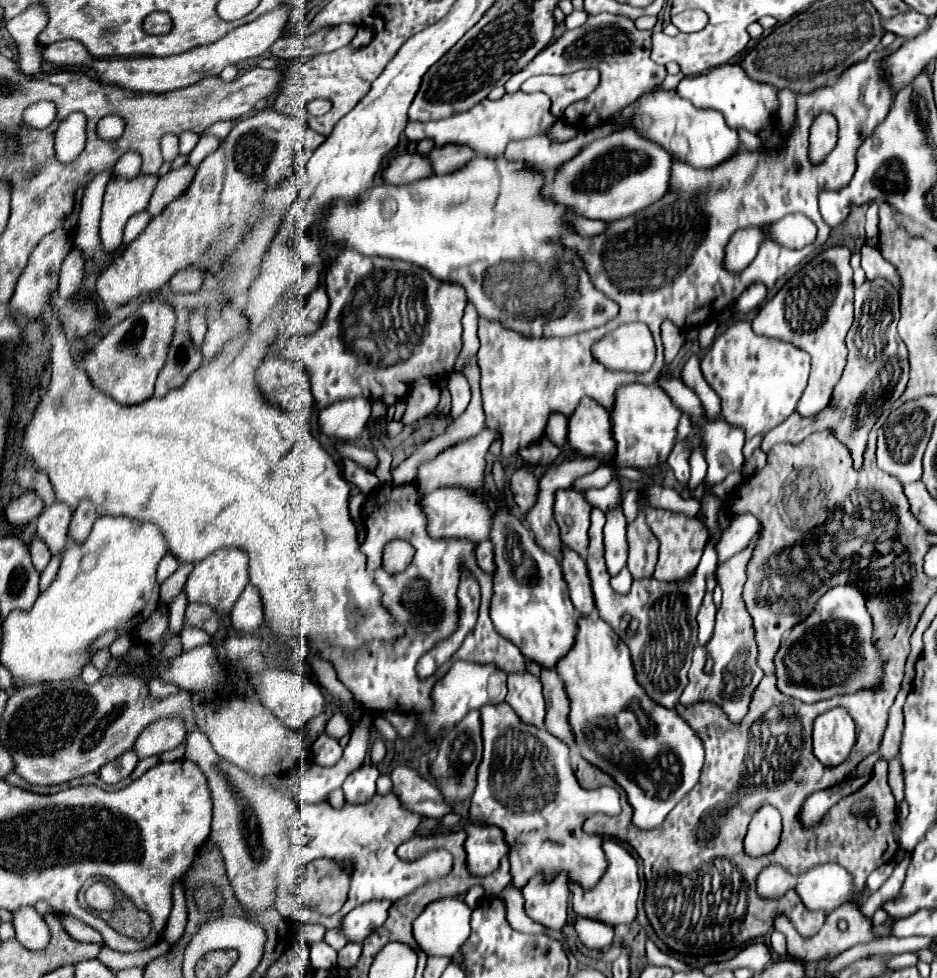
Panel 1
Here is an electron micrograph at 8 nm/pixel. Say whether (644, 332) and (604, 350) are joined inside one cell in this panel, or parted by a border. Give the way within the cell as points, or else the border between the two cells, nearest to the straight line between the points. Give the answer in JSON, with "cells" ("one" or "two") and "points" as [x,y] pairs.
{"cells":"one","points":[[624,350]]}

